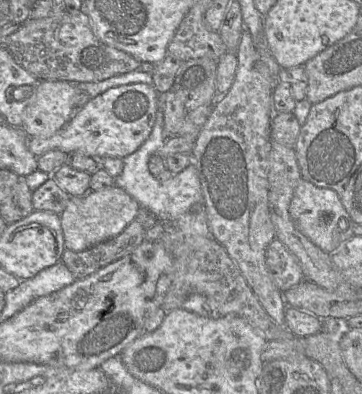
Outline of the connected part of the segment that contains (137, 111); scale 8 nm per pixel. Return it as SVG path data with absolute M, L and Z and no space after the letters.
M133 83L106 90L75 110L67 125L51 137L28 137L28 149L36 157L60 150L67 154L80 152L100 160L105 157L124 159L148 138L156 120L158 95L153 85Z

